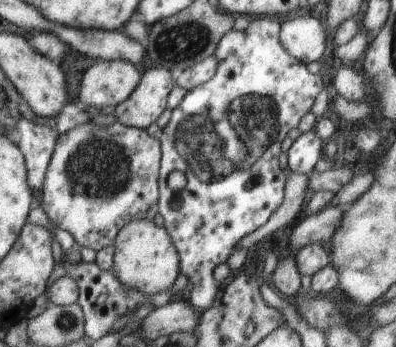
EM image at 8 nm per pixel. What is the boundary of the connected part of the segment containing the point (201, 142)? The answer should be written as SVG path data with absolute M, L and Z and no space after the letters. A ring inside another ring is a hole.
M264 16L250 20L249 25L243 30L233 29L229 33L226 33L220 39L214 54L215 59L217 59L217 71L215 71L215 75L212 75L207 83L194 87L185 93L183 101L173 109L169 123L162 129L162 135L160 137L162 158L160 161L161 180L159 181L160 198L158 199L158 213L163 217L164 228L167 230L167 233L170 233L173 245L177 248L180 259L180 273L185 275L188 281L191 281L191 285L193 285L187 302L200 312L209 309L222 290L222 284L213 277L213 269L215 269L219 263L227 263L237 243L245 237L245 235L249 235L249 233L253 233L255 229L259 229L261 225L265 225L271 215L273 215L283 203L286 177L283 174L281 163L279 163L279 155L281 155L282 150L287 146L288 142L285 137L287 137L290 132L296 131L303 115L312 111L315 97L321 93L321 89L324 87L319 73L311 73L311 71L307 69L305 62L296 60L295 57L285 51L285 48L280 42L281 24L281 18ZM175 170L182 171L187 178L185 188L177 192L171 190L167 185L168 176ZM173 203L179 203L179 209L175 209Z

